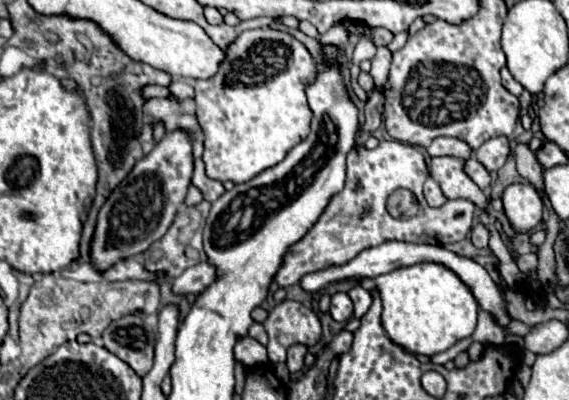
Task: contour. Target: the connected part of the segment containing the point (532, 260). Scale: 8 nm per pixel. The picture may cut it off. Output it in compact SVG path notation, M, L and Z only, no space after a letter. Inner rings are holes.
M531 252L525 255L521 255L517 260L516 264L522 273L535 270L538 265L538 255L536 252Z

